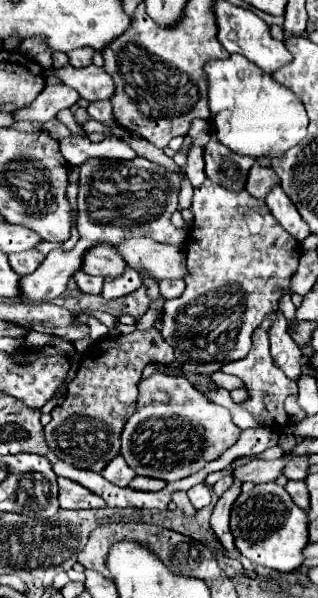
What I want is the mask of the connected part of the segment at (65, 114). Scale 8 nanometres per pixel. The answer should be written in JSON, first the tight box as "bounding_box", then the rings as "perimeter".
{"bounding_box":[56,109,86,135],"perimeter":[[[62,109],[56,117],[58,117],[58,121],[62,121],[62,123],[72,131],[72,135],[86,135],[86,133],[82,131],[82,127],[74,121],[74,115],[72,115],[70,109]]]}

